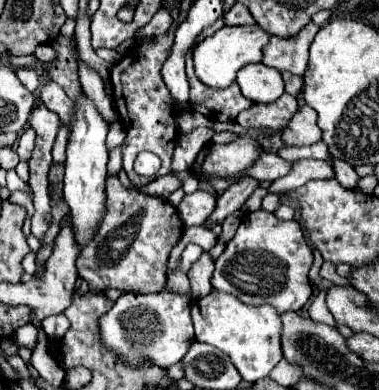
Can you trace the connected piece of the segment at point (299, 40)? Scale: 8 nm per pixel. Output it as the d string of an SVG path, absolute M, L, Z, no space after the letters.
M309 23L295 39L287 41L271 37L263 49L263 63L279 71L291 71L293 75L303 75L307 69L309 45L319 29L315 23Z

